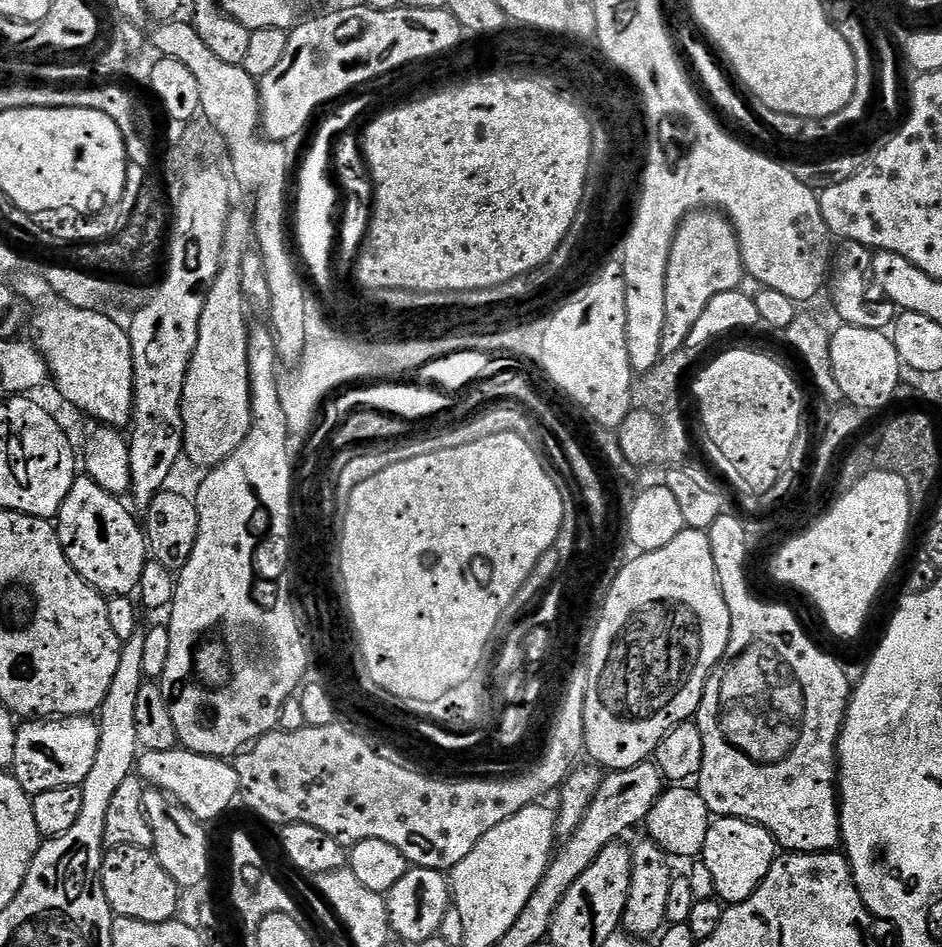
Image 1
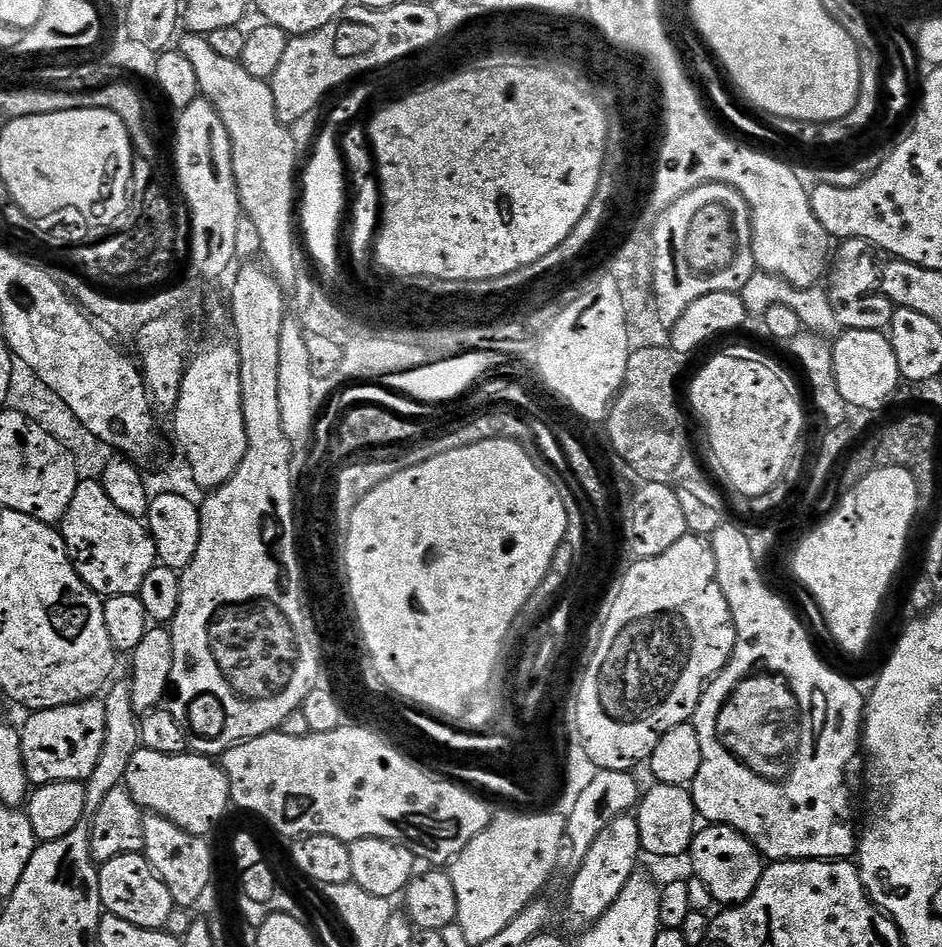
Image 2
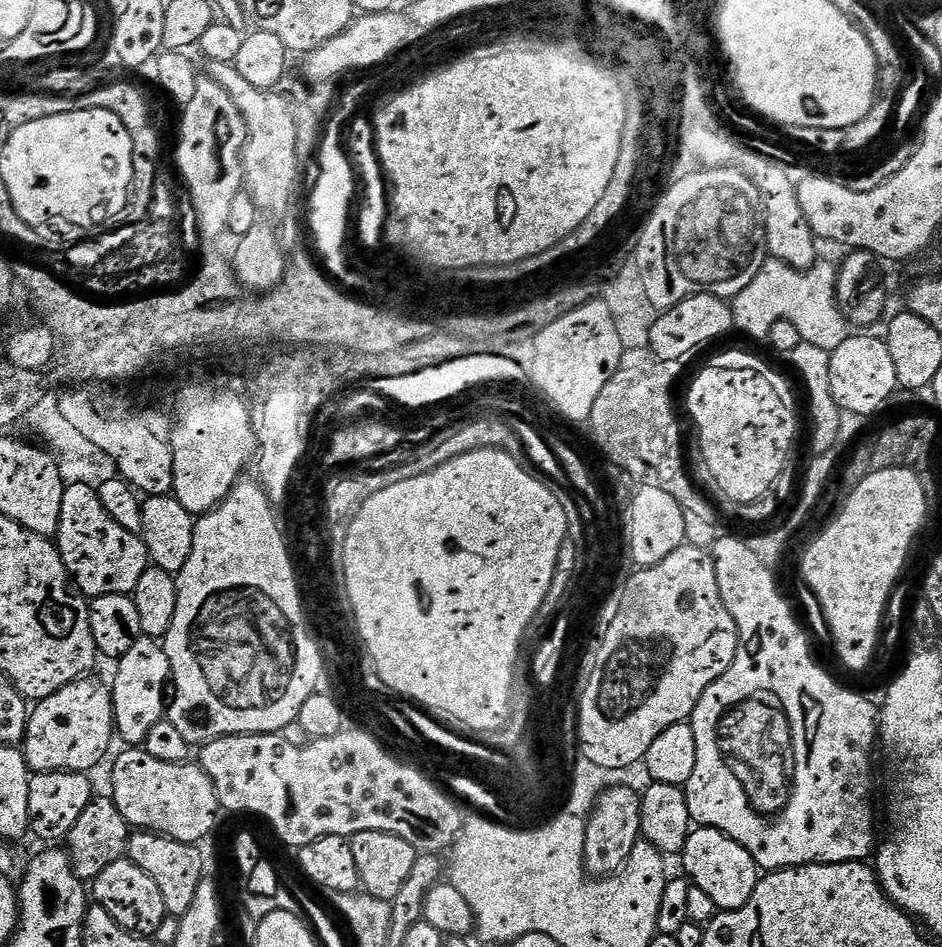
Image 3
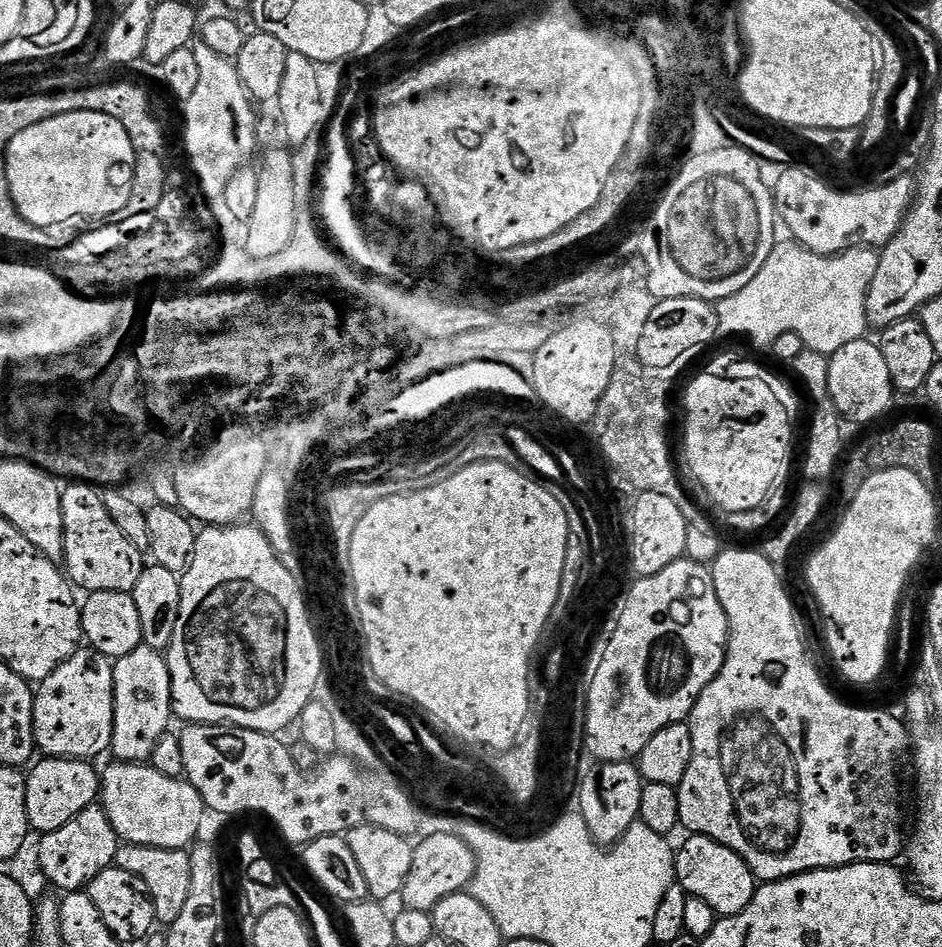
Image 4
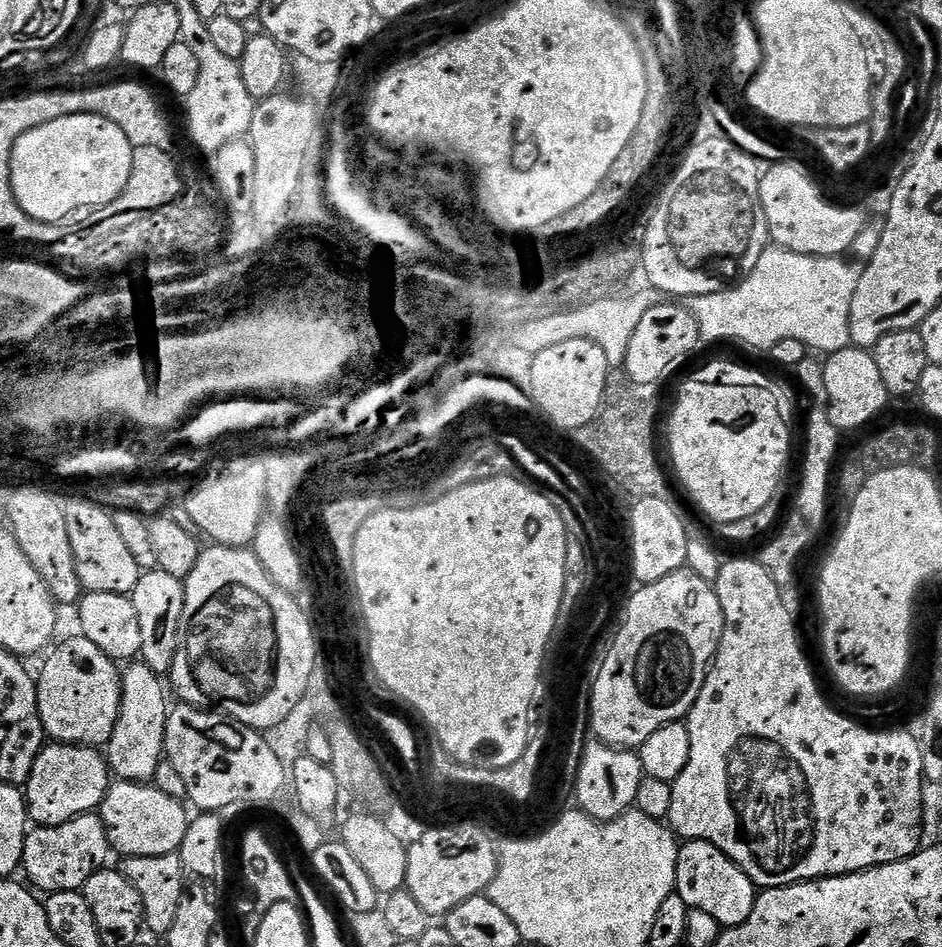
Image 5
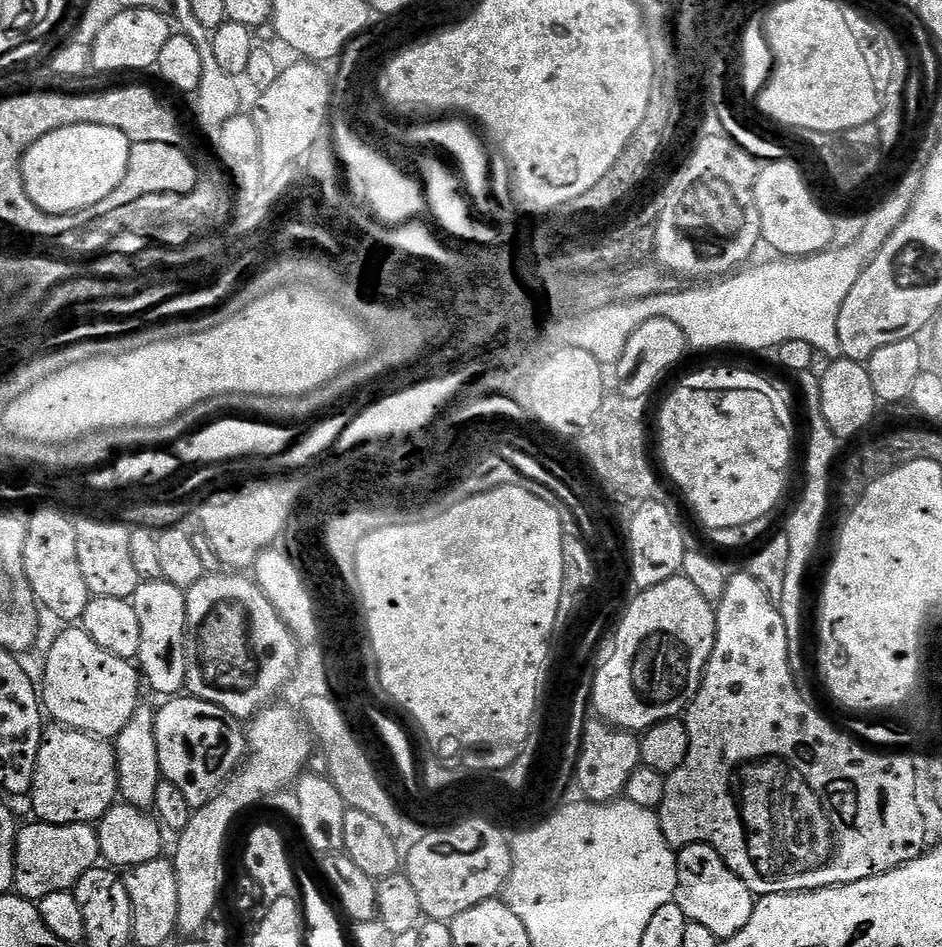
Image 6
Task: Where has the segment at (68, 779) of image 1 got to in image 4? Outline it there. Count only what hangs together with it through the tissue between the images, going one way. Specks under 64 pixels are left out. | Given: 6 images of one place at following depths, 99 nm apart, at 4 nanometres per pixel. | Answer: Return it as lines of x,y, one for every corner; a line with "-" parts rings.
81,646
77,648
74,655
66,658
58,666
58,670
54,670
54,674
50,674
45,680
39,681
38,687
35,689
34,695
34,738
36,739
37,749
45,757
59,758
61,760
87,760
95,761
95,756
100,756
103,752
107,753
112,747
112,735
114,734
114,664
107,656
103,656
100,652
95,652
92,648

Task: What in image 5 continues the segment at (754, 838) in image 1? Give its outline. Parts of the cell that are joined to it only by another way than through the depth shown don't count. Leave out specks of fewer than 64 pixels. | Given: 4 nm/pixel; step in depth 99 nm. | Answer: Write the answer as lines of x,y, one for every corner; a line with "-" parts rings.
690,840
680,844
675,895
686,902
688,909
711,914
721,929
727,930
738,927
746,922
746,918
750,918
756,905
758,889
756,883
725,852
718,850
718,846
705,840

